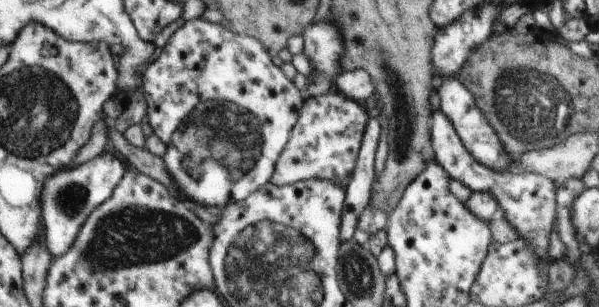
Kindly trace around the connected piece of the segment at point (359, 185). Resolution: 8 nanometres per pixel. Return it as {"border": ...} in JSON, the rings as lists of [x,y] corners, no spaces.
{"border":[[[369,118],[368,129],[364,135],[364,142],[360,149],[356,171],[348,183],[347,205],[344,207],[343,222],[340,236],[343,242],[351,242],[361,217],[361,214],[370,207],[370,191],[374,182],[373,153],[379,139],[379,121]]]}

